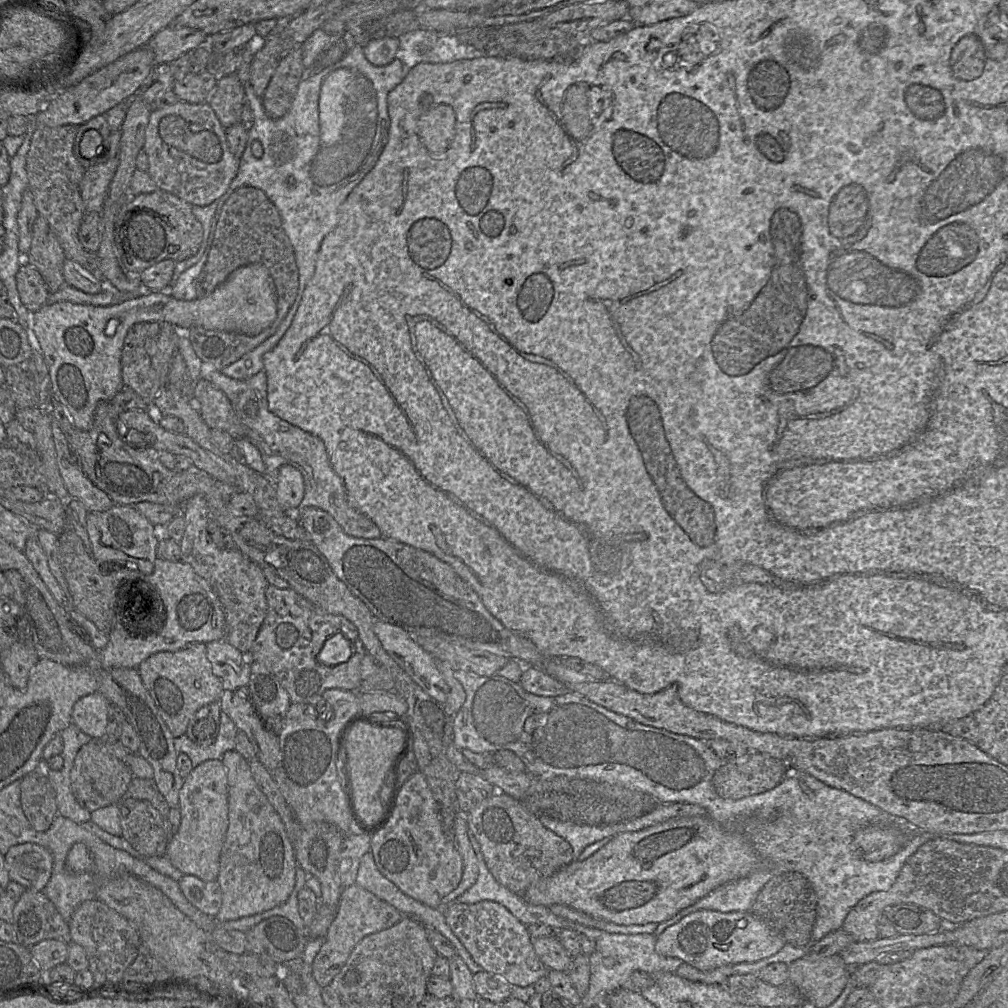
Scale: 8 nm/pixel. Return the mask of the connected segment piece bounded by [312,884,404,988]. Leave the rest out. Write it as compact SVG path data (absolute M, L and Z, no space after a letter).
M353 884L343 889L336 917L328 928L323 944L312 963L312 975L323 988L342 970L352 950L366 936L386 930L401 921L404 915L371 892Z

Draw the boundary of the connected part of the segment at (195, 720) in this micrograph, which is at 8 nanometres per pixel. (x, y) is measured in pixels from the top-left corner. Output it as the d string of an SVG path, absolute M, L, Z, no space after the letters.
M218 701L202 706L190 719L185 734L200 746L211 745L219 732L220 714Z

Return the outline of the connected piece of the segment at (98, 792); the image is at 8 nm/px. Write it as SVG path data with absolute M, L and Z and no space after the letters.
M92 738L84 744L77 752L70 772L74 797L82 807L91 812L110 804L117 804L134 778L129 766L107 750L104 740Z

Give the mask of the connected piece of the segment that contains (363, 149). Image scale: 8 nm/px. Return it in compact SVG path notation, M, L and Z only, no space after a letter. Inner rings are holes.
M353 44L340 61L301 80L290 110L279 119L267 116L261 98L255 94L249 81L243 84L245 99L253 115L253 125L248 130L248 139L240 157L238 172L229 189L218 198L218 207L223 207L237 188L251 186L261 189L280 213L282 226L294 248L300 281L296 299L277 331L239 360L221 369L224 375L236 380L246 380L264 370L263 356L278 344L290 327L303 292L315 272L321 242L338 224L340 206L375 166L388 142L390 119L387 97L389 92L402 82L409 70L397 58L387 65L375 66L366 59L363 46ZM255 141L260 142L263 147L263 155L260 158L252 153Z

